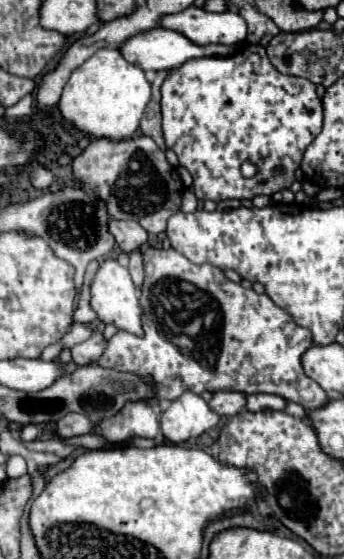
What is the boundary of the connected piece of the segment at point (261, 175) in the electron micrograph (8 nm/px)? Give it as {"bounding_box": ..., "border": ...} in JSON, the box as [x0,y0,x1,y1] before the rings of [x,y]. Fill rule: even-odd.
{"bounding_box":[162,45,322,201],"border":[[[244,45],[236,55],[232,57],[200,57],[186,61],[180,69],[172,69],[162,85],[162,129],[164,129],[164,141],[166,147],[172,149],[178,155],[180,165],[184,165],[194,183],[194,195],[200,201],[226,201],[226,199],[254,199],[256,195],[274,195],[282,189],[290,189],[294,183],[296,169],[300,167],[302,155],[306,147],[314,141],[314,137],[322,131],[322,101],[316,95],[316,85],[304,77],[294,77],[294,75],[282,75],[276,71],[276,67],[268,61],[266,49],[262,45]],[[244,161],[250,161],[258,168],[258,173],[252,179],[244,179],[241,173],[241,166]]]}

